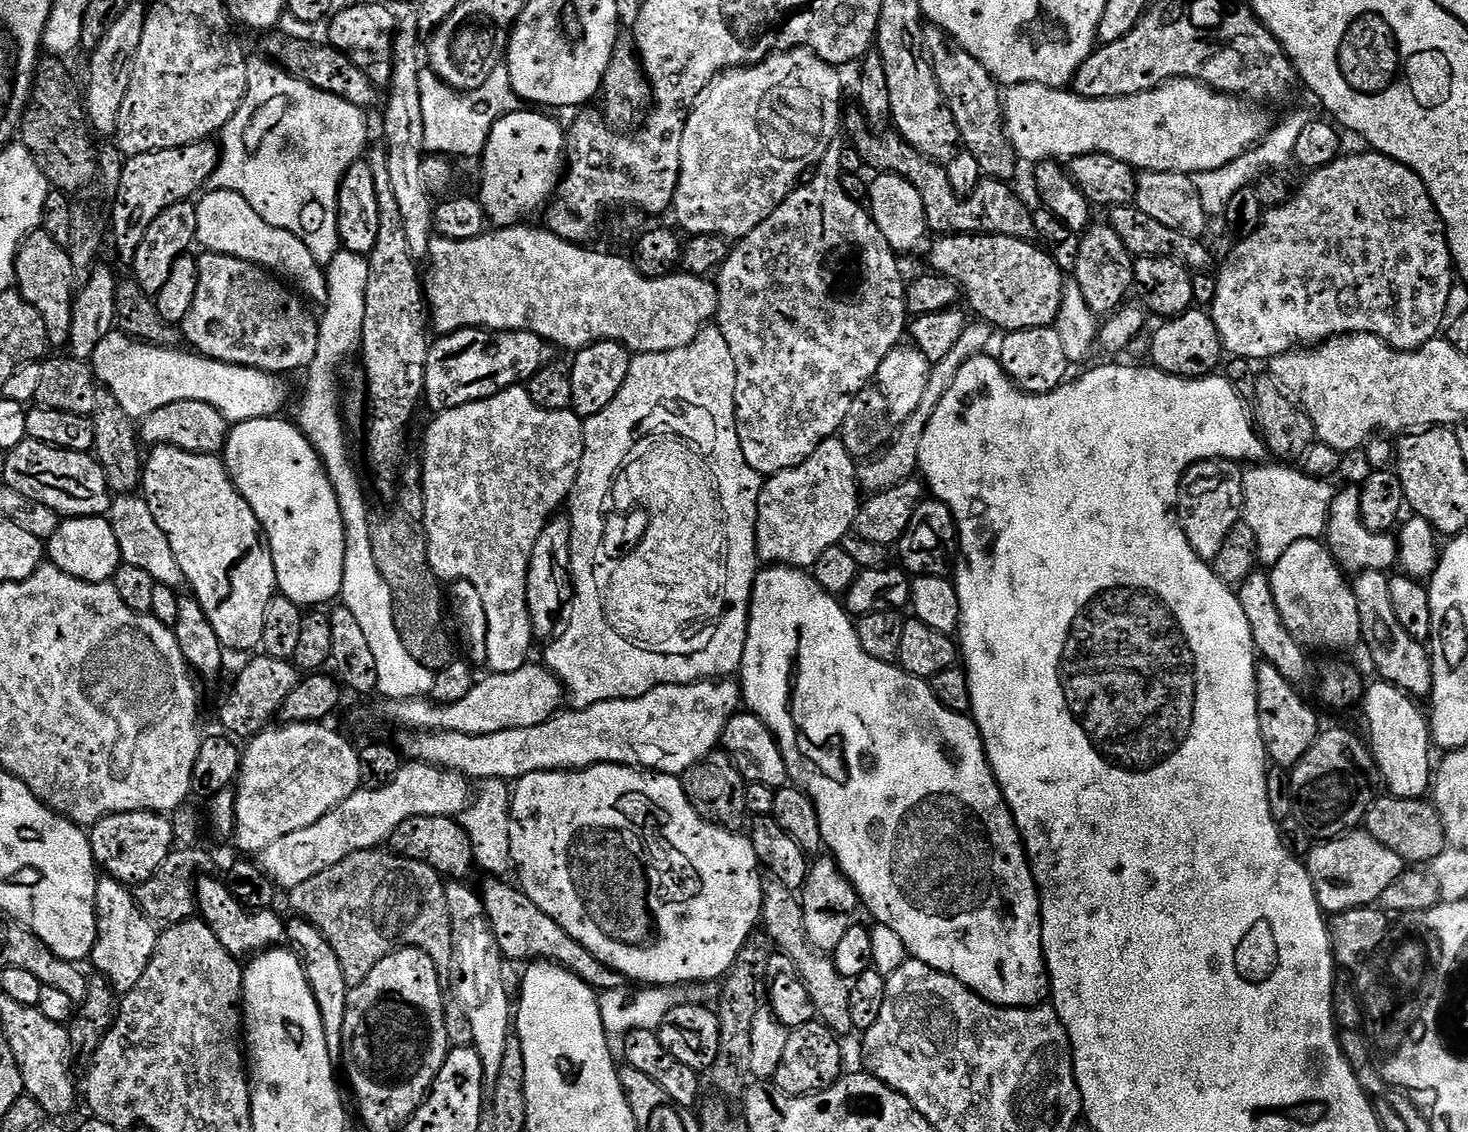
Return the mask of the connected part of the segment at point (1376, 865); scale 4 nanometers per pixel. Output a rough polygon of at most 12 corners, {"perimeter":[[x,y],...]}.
{"perimeter":[[1371,831],[1317,843],[1307,883],[1325,913],[1375,905],[1406,861]]}

